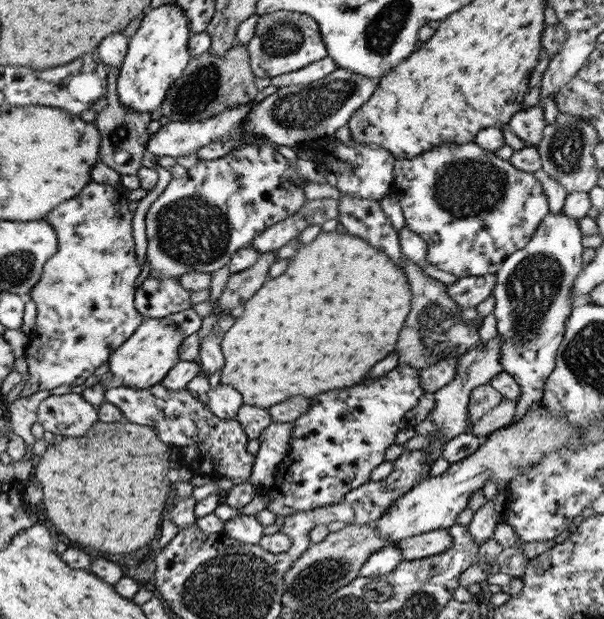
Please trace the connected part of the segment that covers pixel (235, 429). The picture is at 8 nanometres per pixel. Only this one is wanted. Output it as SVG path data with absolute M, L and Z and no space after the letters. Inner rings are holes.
M117 383L106 390L105 400L119 408L132 424L153 428L165 444L173 444L179 448L183 455L183 467L188 468L194 476L210 476L211 479L229 478L238 484L249 483L255 455L247 451L247 444L250 441L247 433L236 418L218 418L208 410L208 403L195 399L189 390L168 390L162 384L147 389L133 389Z

